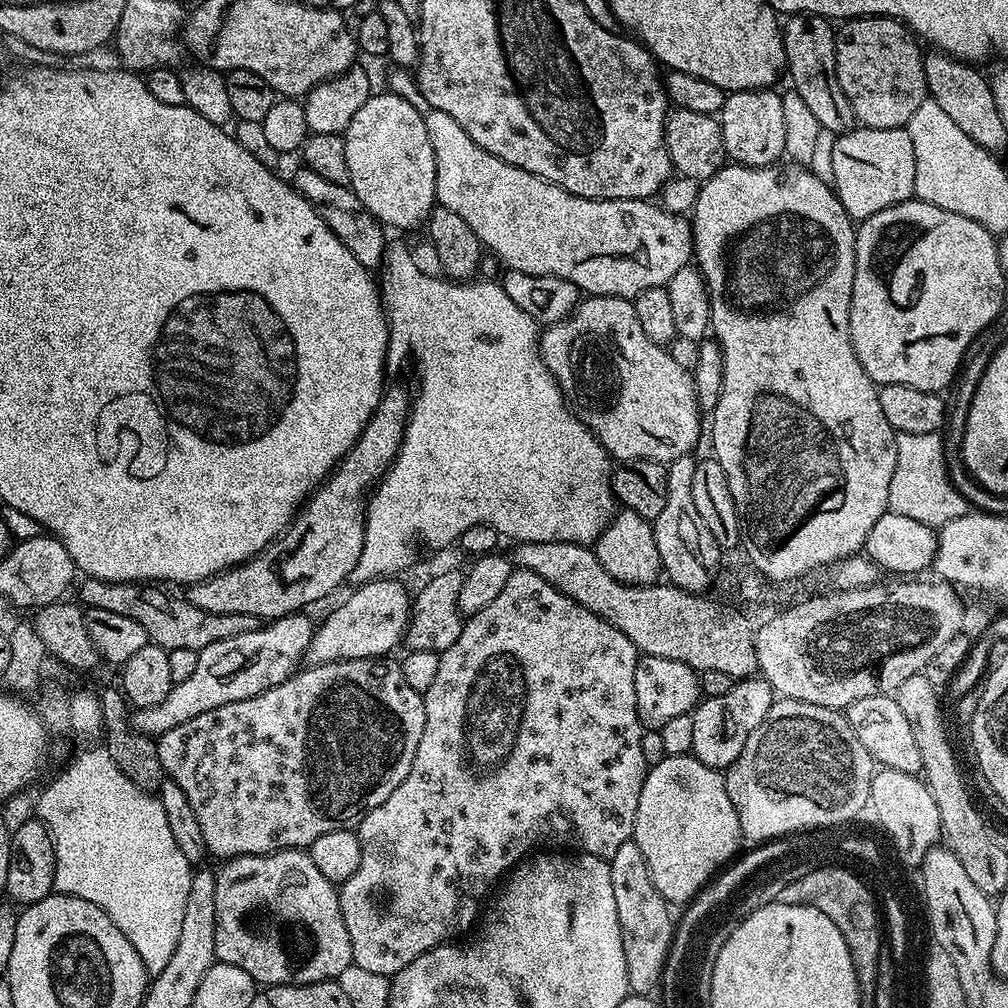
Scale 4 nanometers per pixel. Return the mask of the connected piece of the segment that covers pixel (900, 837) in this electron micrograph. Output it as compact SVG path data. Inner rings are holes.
M881 767L872 774L870 804L873 809L876 807L876 820L892 839L901 862L923 865L924 855L937 847L942 836L938 806L934 806L934 798L923 779L910 772Z

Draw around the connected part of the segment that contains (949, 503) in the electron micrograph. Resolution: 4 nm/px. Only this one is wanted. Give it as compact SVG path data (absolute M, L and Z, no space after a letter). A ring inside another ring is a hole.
M940 432L930 434L896 433L896 461L894 478L890 478L888 511L914 518L914 522L929 524L938 530L954 518L968 515L968 499L956 489L948 474L948 459L944 456L944 437Z

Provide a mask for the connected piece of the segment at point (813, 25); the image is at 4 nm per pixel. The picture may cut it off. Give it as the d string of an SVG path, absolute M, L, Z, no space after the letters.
M797 12L783 21L784 63L787 75L792 75L791 87L802 96L808 109L820 123L825 133L839 134L851 132L858 121L854 114L854 106L850 106L850 98L842 94L842 86L838 86L838 70L836 69L836 34L833 21L825 16L815 16L809 12Z

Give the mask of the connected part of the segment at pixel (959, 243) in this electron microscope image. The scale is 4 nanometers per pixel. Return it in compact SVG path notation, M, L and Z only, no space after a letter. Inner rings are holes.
M913 198L859 221L850 338L862 370L878 386L901 384L943 393L943 388L957 379L972 340L1005 307L1004 280L997 237L978 222L962 218L962 214L950 214L950 210Z

